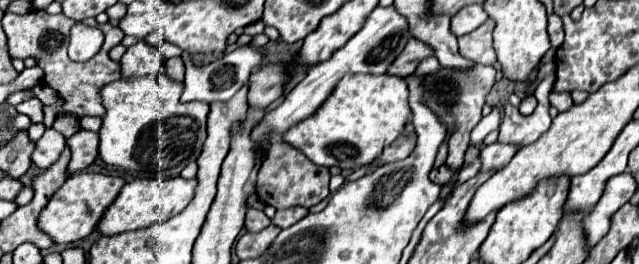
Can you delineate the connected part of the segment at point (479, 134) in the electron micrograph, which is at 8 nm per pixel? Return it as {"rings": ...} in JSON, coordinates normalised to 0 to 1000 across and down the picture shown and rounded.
{"rings":[[[772,405],[772,420],[743,473],[743,489],[737,496],[737,542],[740,542],[740,549],[756,542],[756,527],[759,527],[772,489],[781,489],[781,428],[784,428],[784,413],[781,413],[781,405]]]}

